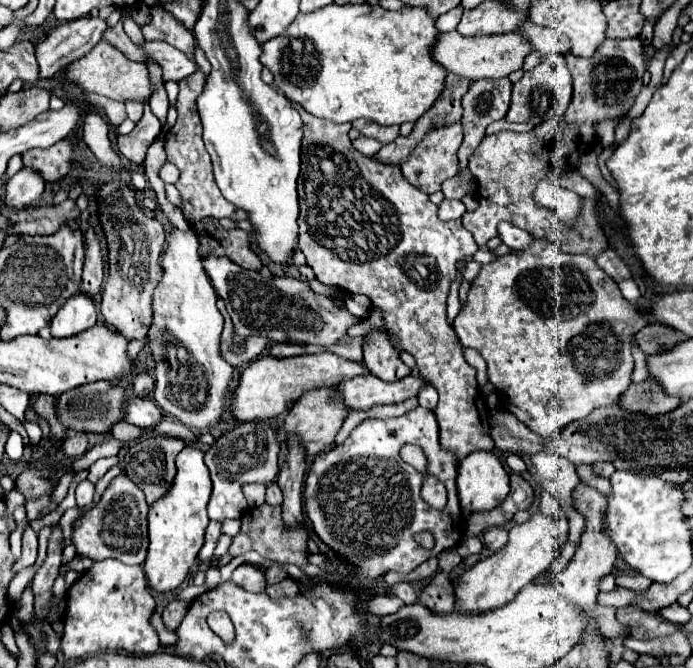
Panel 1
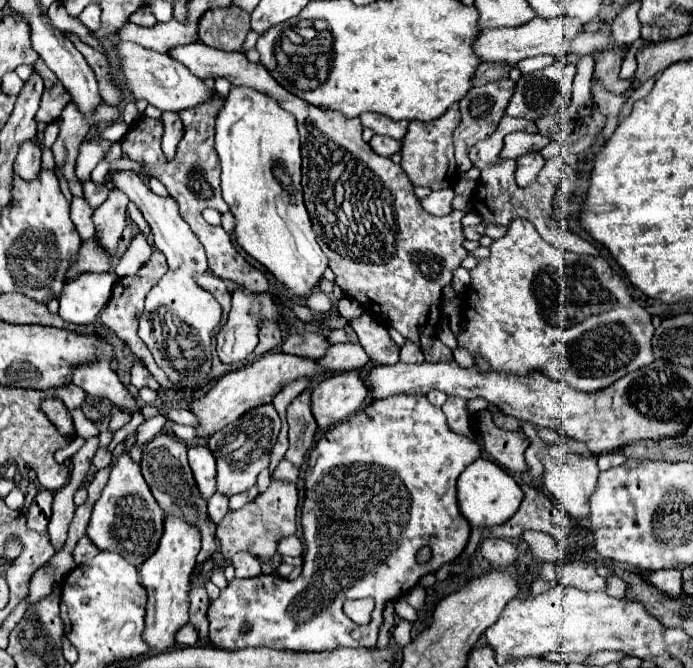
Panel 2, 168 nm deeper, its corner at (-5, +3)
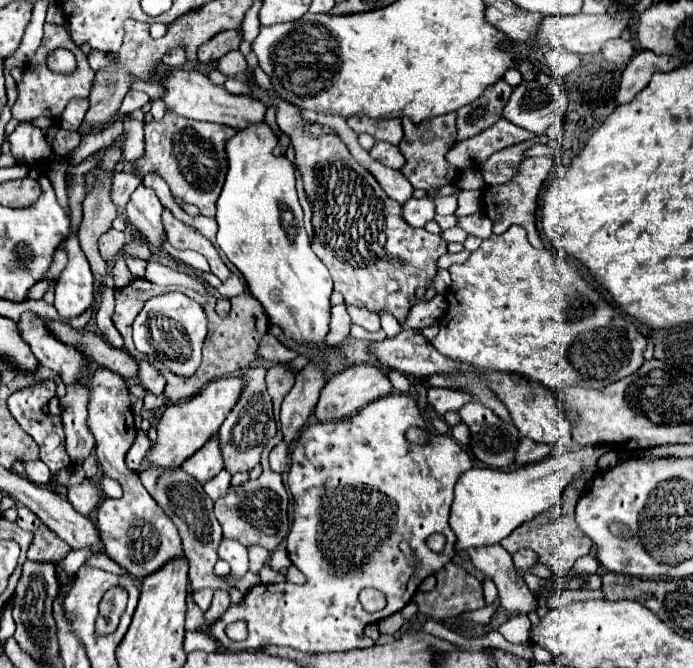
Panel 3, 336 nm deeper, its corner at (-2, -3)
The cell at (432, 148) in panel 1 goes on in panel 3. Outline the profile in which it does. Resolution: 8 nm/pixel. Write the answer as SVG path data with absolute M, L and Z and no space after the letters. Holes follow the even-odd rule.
M445 114L441 118L433 118L429 120L429 134L431 138L427 142L417 142L417 124L409 122L409 118L403 118L403 130L405 130L405 136L399 144L403 156L405 156L405 166L401 168L403 176L413 184L413 188L421 188L425 192L429 190L435 190L443 184L453 184L455 178L457 178L457 168L453 168L447 160L445 160L445 154L447 150L455 144L455 134L457 134L457 128L455 128L455 120L457 120L457 114Z

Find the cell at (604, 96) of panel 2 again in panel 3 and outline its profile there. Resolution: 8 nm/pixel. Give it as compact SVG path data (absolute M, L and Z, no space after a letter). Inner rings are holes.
M651 50L637 52L627 62L627 68L623 72L623 78L621 78L621 84L619 84L619 90L613 98L613 102L617 106L629 104L649 84L653 74L671 72L671 70L675 70L675 64L677 62L671 56L657 56Z

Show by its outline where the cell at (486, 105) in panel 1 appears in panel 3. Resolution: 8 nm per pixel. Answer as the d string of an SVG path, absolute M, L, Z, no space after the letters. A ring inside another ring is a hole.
M499 80L489 86L475 102L457 110L457 142L473 138L475 134L493 126L501 118L511 90L513 88L505 80Z

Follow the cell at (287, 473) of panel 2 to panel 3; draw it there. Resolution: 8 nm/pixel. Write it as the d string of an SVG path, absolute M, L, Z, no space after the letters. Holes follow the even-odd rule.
M281 442L273 448L273 452L269 456L269 464L271 464L273 472L279 472L279 474L285 472L285 468L287 468L287 446L285 446L285 442Z

